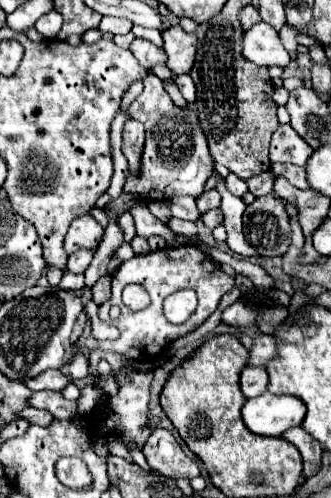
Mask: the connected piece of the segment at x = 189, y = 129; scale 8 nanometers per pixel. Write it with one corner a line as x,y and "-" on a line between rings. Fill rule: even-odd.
149,74
143,80
143,92
131,102
129,116
145,126
145,148
141,156
139,176
127,172
123,192
137,194
143,200
169,200
171,196
193,196
197,198
207,178
213,172
213,158
207,148
207,138
199,124
193,108
181,110
173,104
169,94
163,90
163,82

